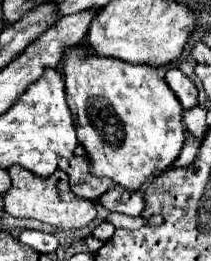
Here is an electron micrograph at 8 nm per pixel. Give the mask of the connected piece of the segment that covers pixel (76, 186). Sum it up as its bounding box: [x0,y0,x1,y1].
[59,156,115,200]

